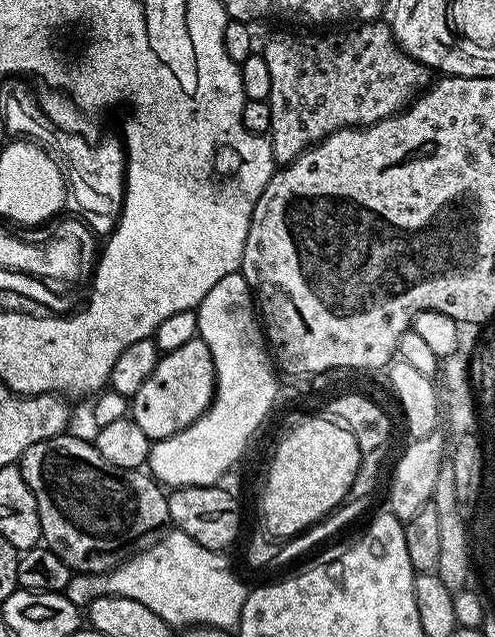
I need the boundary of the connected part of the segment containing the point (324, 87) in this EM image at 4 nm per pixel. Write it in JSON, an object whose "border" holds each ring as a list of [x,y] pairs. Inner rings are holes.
{"border":[[[375,20],[351,26],[354,26],[351,30],[322,34],[319,38],[293,38],[290,34],[278,34],[267,40],[264,57],[268,72],[272,72],[272,92],[268,99],[272,108],[272,124],[268,137],[275,163],[293,162],[305,150],[318,145],[337,130],[371,126],[373,122],[401,114],[431,85],[430,69],[399,48],[394,41],[394,31],[385,21]]]}

